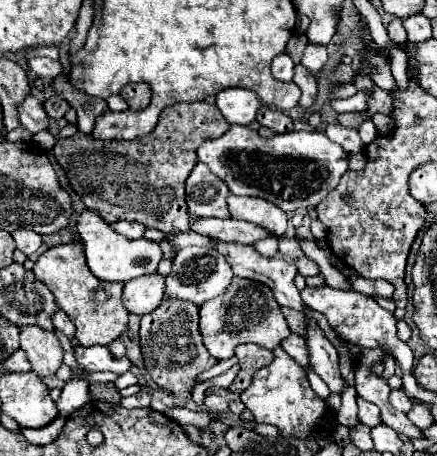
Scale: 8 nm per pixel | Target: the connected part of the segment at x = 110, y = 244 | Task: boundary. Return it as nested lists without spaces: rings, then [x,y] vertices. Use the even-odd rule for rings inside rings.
[[[84,210],[78,218],[78,232],[80,232],[80,240],[84,244],[84,252],[86,252],[86,262],[88,262],[88,268],[92,270],[92,274],[100,280],[108,280],[108,282],[130,282],[138,276],[144,276],[144,274],[154,274],[160,260],[162,260],[162,250],[156,242],[152,240],[146,240],[146,238],[138,238],[136,242],[134,240],[128,240],[126,236],[114,232],[96,212],[92,210]]]

